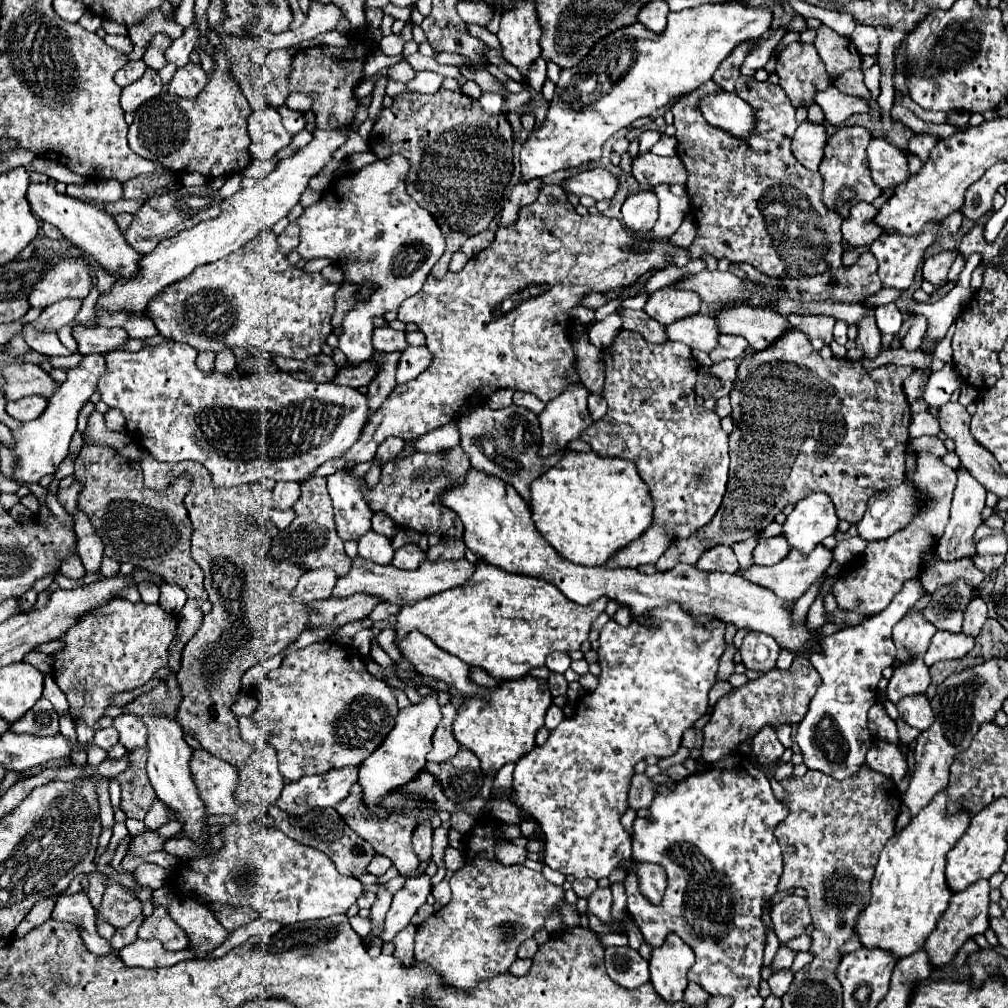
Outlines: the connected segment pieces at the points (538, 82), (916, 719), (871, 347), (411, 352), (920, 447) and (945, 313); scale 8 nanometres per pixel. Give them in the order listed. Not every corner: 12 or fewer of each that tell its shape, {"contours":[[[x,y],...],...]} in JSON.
{"contours":[[[538,57],[528,71],[528,87],[540,91],[546,61]],[[926,695],[900,699],[896,707],[920,731],[934,721]],[[872,313],[858,323],[856,345],[868,359],[882,349]],[[406,347],[396,383],[416,379],[432,361],[426,347]],[[918,437],[910,441],[914,451],[946,455],[938,437]],[[980,257],[966,261],[954,289],[938,303],[916,303],[928,319],[924,355],[946,337],[948,327],[972,299],[970,273]]]}

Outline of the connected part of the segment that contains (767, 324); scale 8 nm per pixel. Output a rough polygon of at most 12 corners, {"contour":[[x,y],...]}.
{"contour":[[730,305],[714,313],[718,331],[742,335],[756,351],[772,345],[788,319]]}

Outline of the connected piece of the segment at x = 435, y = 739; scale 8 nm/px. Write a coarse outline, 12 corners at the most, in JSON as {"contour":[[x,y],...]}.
{"contour":[[441,708],[428,761],[442,763],[460,749],[452,724],[456,709]]}

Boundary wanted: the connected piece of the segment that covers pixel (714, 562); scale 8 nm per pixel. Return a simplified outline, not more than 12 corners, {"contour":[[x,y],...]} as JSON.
{"contour":[[718,545],[702,553],[700,571],[738,573],[732,547]]}

